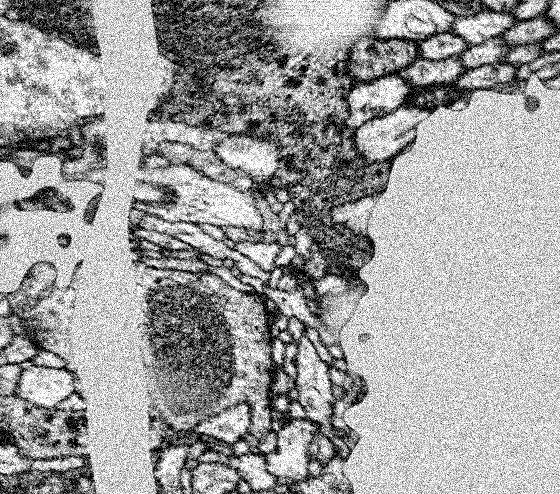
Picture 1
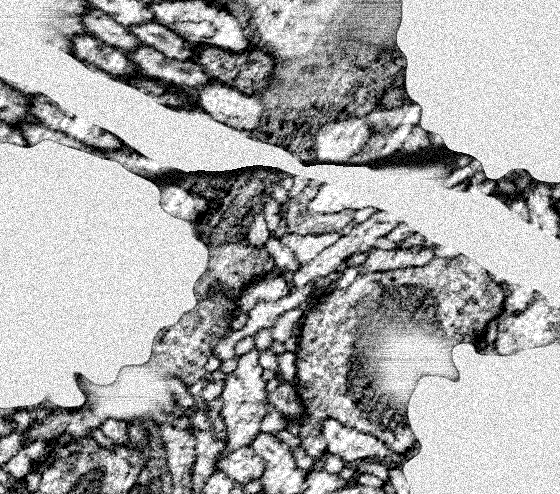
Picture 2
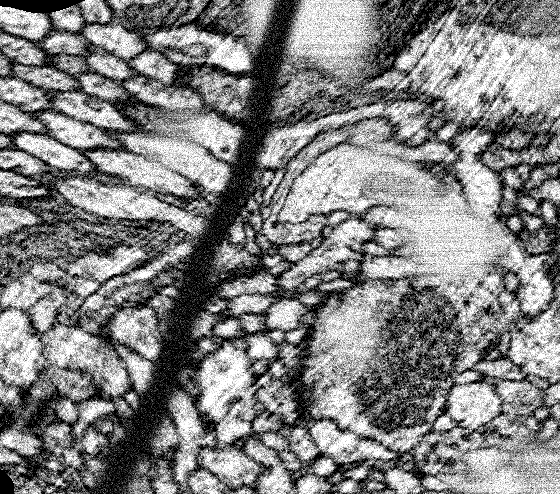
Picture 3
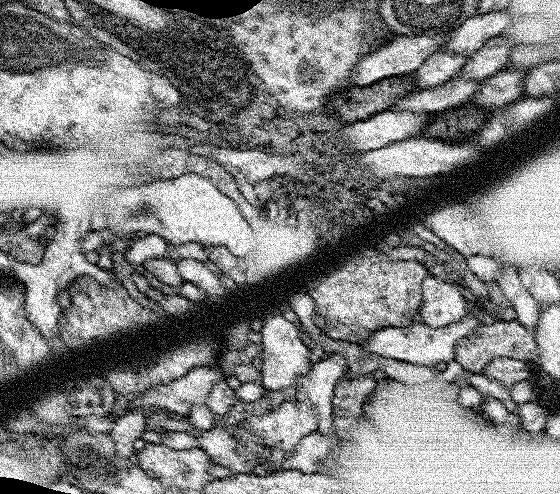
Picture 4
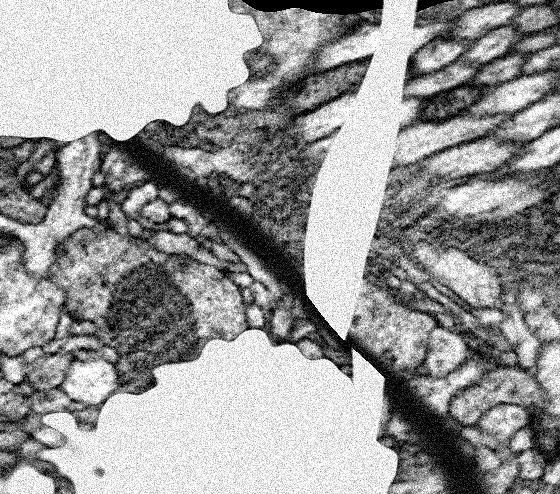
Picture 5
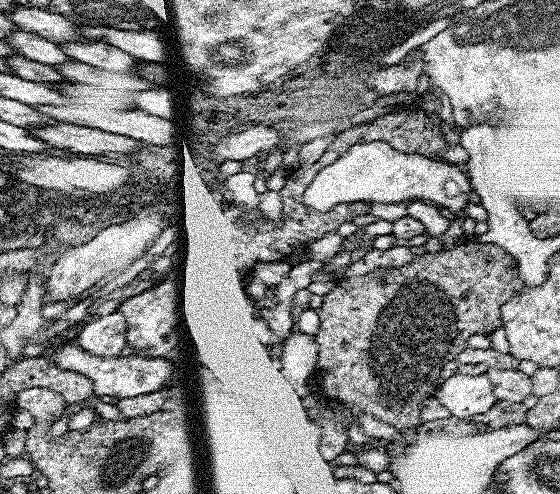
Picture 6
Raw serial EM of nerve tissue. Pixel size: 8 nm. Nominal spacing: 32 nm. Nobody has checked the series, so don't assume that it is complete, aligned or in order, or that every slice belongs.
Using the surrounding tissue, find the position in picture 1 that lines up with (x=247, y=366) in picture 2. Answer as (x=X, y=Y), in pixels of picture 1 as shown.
(x=308, y=353)

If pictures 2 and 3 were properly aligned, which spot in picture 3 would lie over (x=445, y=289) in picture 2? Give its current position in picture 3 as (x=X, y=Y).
(x=462, y=299)

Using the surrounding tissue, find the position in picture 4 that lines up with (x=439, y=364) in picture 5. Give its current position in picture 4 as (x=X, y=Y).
(x=437, y=313)

